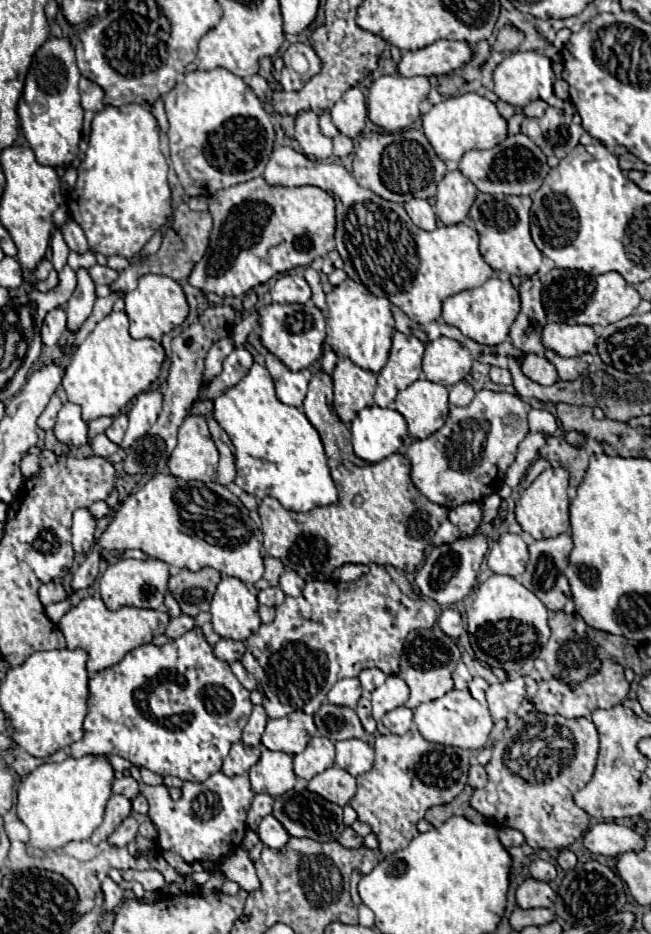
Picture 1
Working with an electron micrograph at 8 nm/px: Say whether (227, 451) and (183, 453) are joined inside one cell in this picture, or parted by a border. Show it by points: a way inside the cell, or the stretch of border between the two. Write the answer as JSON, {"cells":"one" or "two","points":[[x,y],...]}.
{"cells":"two","points":[[206,418],[209,431],[211,432],[211,437],[215,442],[215,447],[217,447],[217,451],[219,451],[219,462],[217,467],[218,482]]}

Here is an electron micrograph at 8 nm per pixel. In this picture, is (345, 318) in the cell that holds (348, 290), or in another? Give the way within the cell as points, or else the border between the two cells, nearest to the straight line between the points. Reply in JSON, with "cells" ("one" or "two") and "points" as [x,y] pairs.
{"cells":"one","points":[[346,304]]}

